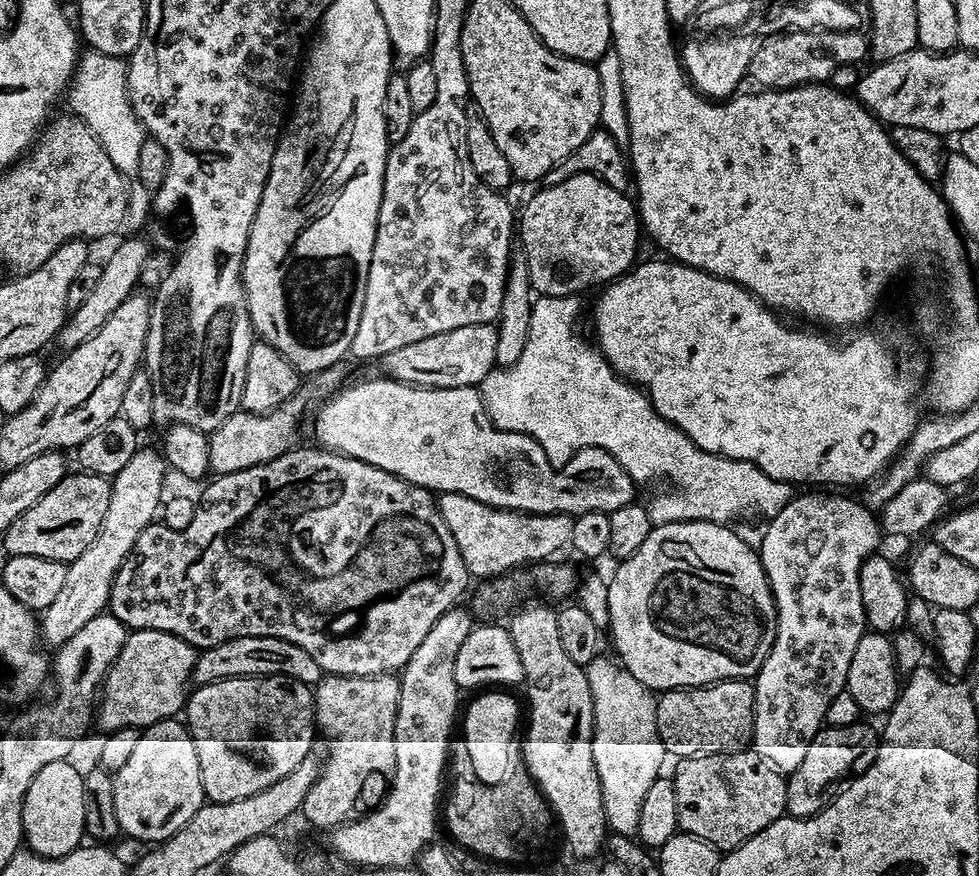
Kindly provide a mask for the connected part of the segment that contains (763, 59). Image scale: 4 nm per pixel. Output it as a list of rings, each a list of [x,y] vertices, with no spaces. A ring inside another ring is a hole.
[[[791,30],[771,35],[771,40],[764,41],[758,48],[754,48],[750,61],[749,75],[754,78],[757,85],[768,90],[782,88],[796,88],[798,85],[810,83],[823,83],[829,81],[834,71],[845,64],[857,65],[861,59],[869,55],[870,40],[863,31],[838,32],[832,30]]]

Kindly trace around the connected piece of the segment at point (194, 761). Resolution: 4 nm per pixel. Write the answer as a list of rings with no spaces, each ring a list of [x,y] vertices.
[[[175,719],[159,720],[151,728],[141,731],[129,760],[112,777],[114,810],[118,813],[120,831],[125,837],[128,835],[136,840],[156,840],[152,842],[169,840],[186,826],[186,822],[190,822],[190,818],[194,818],[196,811],[206,802],[196,747],[187,727],[183,723],[176,723]]]

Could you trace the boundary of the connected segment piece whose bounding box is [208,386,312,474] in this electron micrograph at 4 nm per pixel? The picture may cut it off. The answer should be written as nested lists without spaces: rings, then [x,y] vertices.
[[[301,386],[291,398],[279,404],[272,412],[237,410],[208,436],[209,469],[216,474],[246,470],[250,466],[270,462],[283,452],[289,451],[297,443],[296,431],[300,428],[300,419],[303,418],[311,400],[311,390],[307,386]]]

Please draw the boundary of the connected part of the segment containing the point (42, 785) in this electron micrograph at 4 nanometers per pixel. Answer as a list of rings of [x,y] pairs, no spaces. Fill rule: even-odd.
[[[68,760],[42,766],[42,770],[34,774],[34,782],[30,782],[30,790],[26,790],[26,798],[22,802],[23,843],[37,856],[62,858],[81,847],[86,836],[85,818],[86,802],[81,769],[76,769]]]

